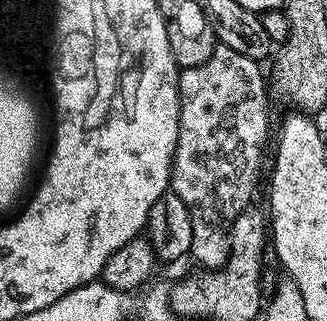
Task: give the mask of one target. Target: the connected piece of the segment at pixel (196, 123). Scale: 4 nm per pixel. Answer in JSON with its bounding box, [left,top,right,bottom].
[170,46,271,270]

